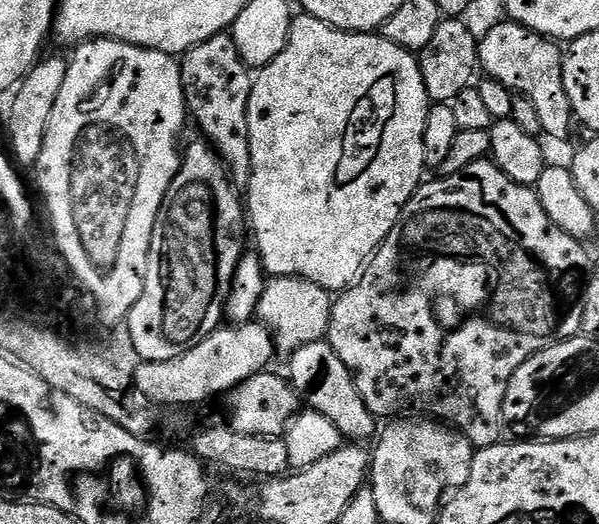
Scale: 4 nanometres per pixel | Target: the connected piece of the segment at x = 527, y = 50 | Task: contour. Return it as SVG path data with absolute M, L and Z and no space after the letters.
M503 20L491 28L478 45L479 69L487 77L498 80L506 89L512 91L513 95L530 100L538 111L538 120L542 120L542 128L547 137L571 136L574 119L570 99L566 96L566 87L562 84L564 50L553 39L543 38L514 21Z

